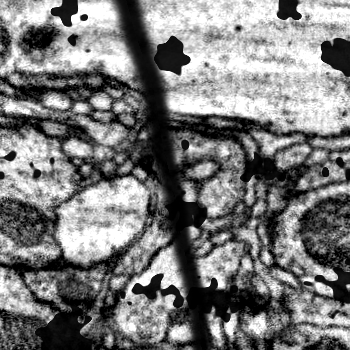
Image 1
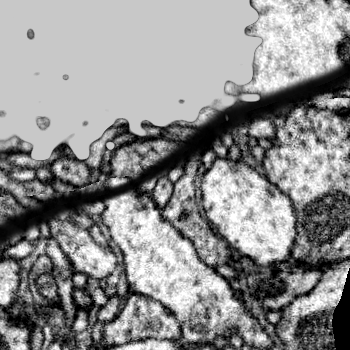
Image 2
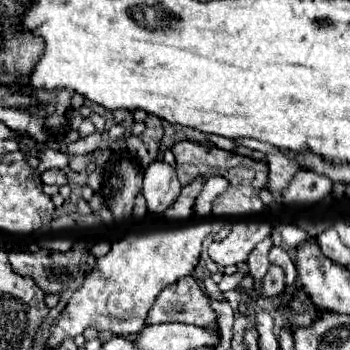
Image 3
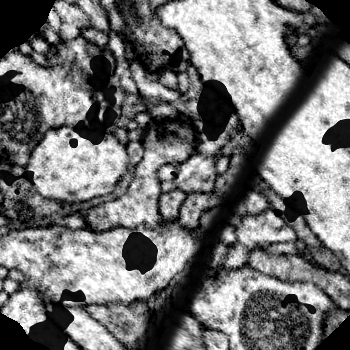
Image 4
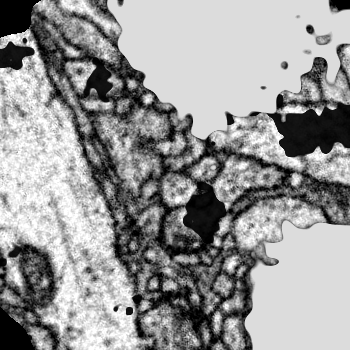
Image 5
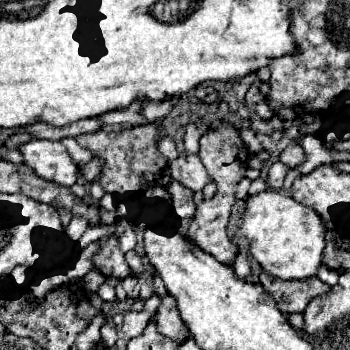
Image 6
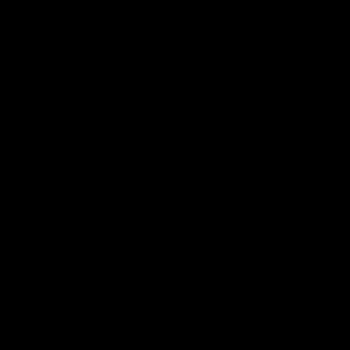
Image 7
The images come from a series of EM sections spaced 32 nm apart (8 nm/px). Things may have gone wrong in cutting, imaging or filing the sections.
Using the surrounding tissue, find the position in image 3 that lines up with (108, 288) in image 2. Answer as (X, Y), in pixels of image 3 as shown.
(216, 274)

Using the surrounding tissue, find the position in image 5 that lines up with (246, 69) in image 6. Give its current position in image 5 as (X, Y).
(126, 294)

